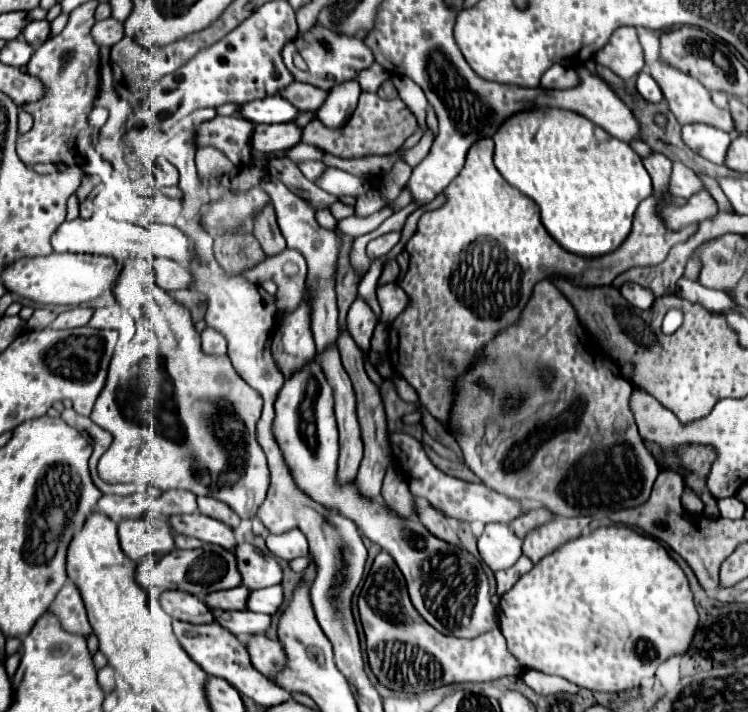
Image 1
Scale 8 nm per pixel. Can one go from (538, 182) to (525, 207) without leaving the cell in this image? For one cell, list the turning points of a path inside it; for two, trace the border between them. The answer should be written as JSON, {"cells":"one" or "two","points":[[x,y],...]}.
{"cells":"two","points":[[495,149],[493,161],[498,172],[514,188],[518,188],[520,192],[529,196],[538,204],[544,228],[562,248]]}

